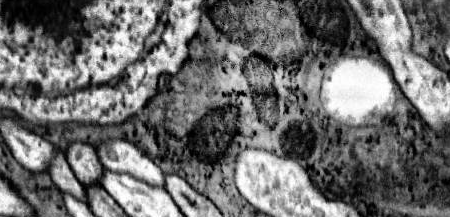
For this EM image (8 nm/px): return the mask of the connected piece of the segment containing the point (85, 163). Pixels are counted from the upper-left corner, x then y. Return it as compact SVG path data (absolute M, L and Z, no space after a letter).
M73 142L67 150L67 162L73 168L75 176L85 186L101 186L103 164L99 162L93 146L83 144L83 142Z

